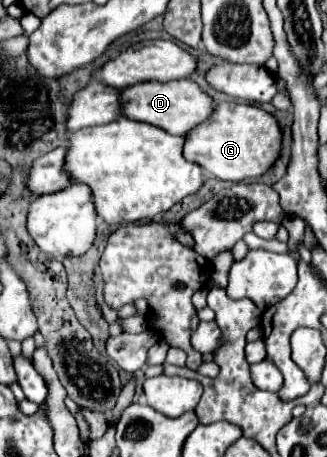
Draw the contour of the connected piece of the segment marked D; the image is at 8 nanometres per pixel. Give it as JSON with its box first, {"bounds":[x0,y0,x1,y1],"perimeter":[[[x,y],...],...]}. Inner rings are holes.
{"bounds":[120,79,214,135],"perimeter":[[[176,79],[176,81],[142,81],[132,87],[126,87],[120,93],[120,111],[124,117],[132,121],[146,121],[156,125],[172,135],[184,135],[194,125],[202,123],[212,113],[214,101],[208,97],[194,81],[190,79]]]}

